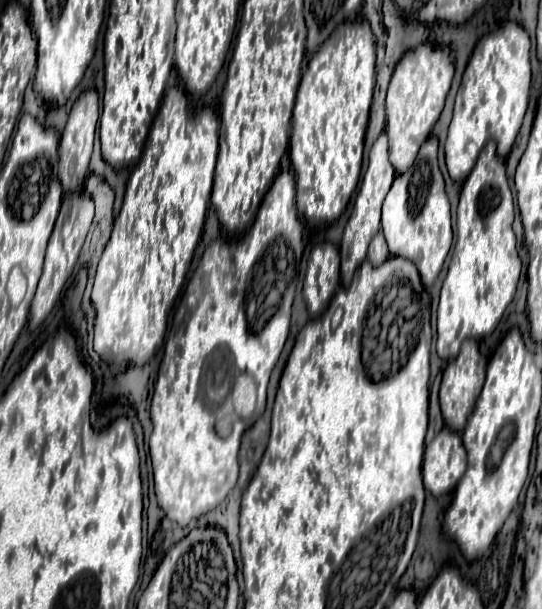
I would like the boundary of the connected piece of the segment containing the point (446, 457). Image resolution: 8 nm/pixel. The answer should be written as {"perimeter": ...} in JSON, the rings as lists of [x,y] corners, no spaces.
{"perimeter":[[[443,427],[423,453],[423,485],[433,495],[453,491],[465,473],[465,449],[461,435]]]}

